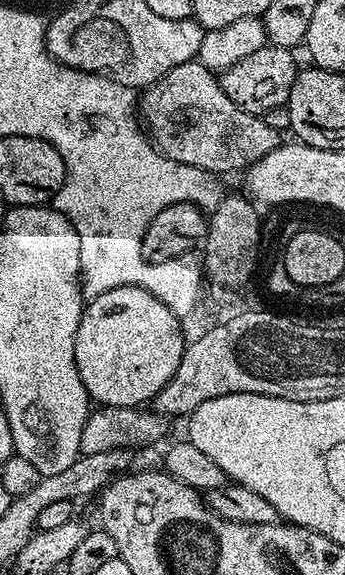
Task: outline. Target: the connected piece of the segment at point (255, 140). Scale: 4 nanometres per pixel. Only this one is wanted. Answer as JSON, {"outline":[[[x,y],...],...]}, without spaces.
{"outline":[[[198,59],[173,67],[173,71],[166,73],[161,80],[146,86],[142,90],[137,109],[147,136],[160,153],[177,163],[204,169],[207,173],[224,175],[223,173],[235,173],[238,169],[246,171],[281,143],[281,133],[269,127],[260,114],[237,107],[235,98],[225,95],[225,91],[219,85],[219,77]]]}

